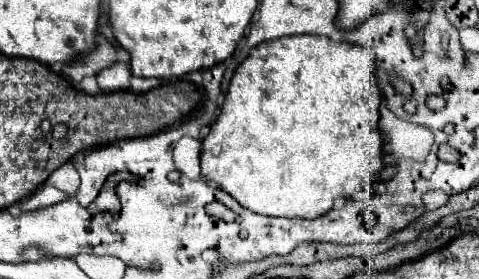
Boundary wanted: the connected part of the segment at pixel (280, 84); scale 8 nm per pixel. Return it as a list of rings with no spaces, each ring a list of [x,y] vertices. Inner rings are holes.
[[[286,36],[276,38],[272,42],[262,42],[250,50],[248,58],[238,64],[234,76],[230,80],[222,110],[218,118],[210,124],[208,136],[202,140],[202,178],[214,182],[224,192],[232,194],[244,208],[264,214],[264,216],[284,216],[284,218],[318,218],[324,212],[332,210],[336,198],[350,198],[358,190],[372,190],[378,180],[378,172],[382,170],[382,140],[378,130],[378,106],[380,106],[380,90],[374,76],[374,52],[364,46],[352,46],[342,42],[332,42],[322,36]]]

